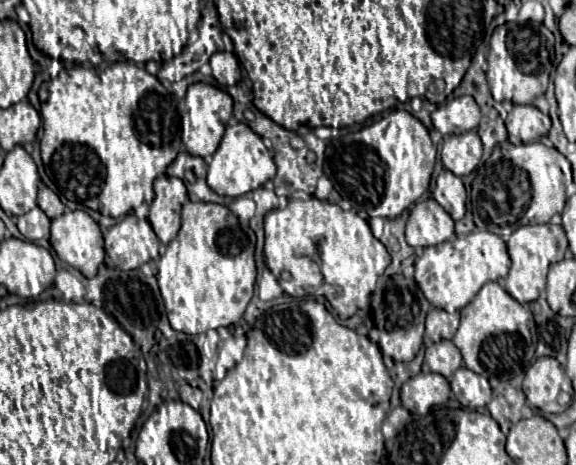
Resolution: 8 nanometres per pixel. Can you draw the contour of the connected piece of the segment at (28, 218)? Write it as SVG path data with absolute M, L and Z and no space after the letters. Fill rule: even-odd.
M39 207L17 217L17 229L29 241L37 241L43 237L49 239L49 225L51 225L51 219Z

